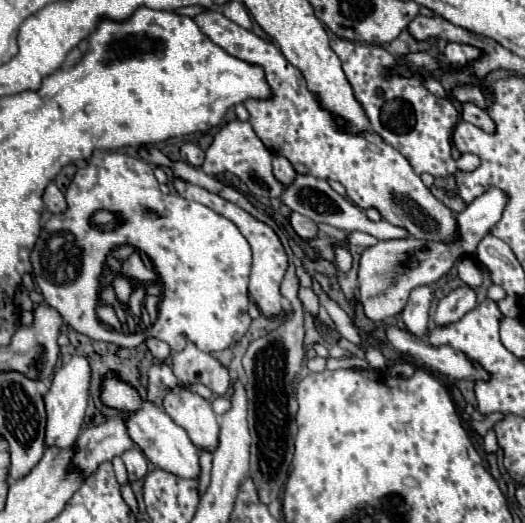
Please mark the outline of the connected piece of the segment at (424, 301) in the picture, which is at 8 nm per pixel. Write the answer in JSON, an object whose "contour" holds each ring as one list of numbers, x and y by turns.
{"contour":[[416,287,410,293,408,305,402,311,402,321,406,325,406,329,418,337,426,337,428,333,428,311,430,311,430,303,432,303,434,291,432,287]]}

